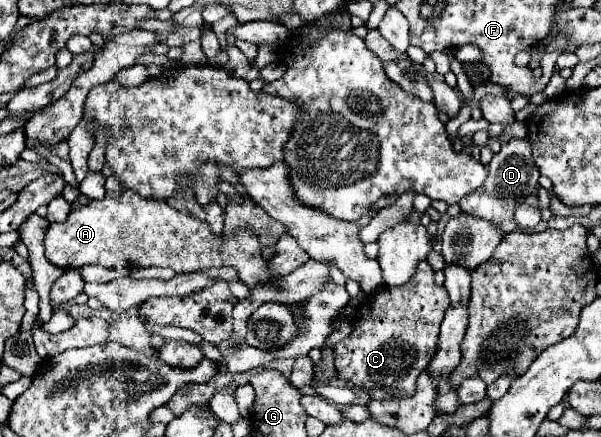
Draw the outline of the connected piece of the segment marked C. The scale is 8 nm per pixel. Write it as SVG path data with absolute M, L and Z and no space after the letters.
M421 261L409 283L401 287L383 287L357 309L351 335L335 345L337 377L351 381L379 401L411 397L417 377L435 355L439 325L447 307L449 295L445 287L433 283L431 265Z

